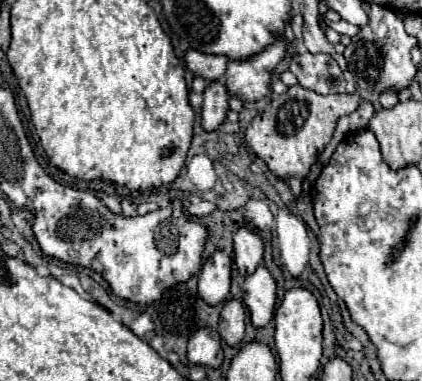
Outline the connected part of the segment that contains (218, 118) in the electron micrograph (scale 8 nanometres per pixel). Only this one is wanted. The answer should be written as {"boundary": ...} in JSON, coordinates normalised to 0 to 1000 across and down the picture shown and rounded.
{"boundary":[[[500,213],[486,228],[481,255],[486,255],[481,286],[476,286],[481,339],[505,344],[528,323],[528,312],[543,291],[543,239],[538,239],[528,213]]]}

